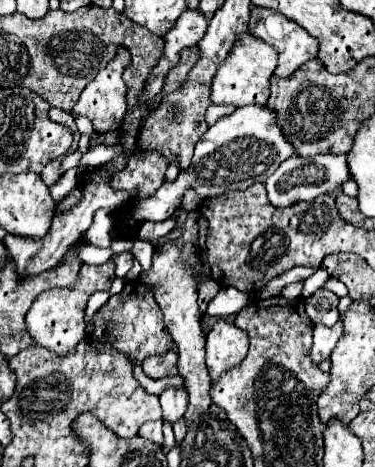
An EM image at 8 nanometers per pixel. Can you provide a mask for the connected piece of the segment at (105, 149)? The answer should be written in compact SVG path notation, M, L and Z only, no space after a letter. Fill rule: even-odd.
M98 145L98 147L92 147L90 151L84 153L82 161L80 161L80 167L82 169L96 169L98 165L104 165L110 157L114 157L116 149L114 145Z

